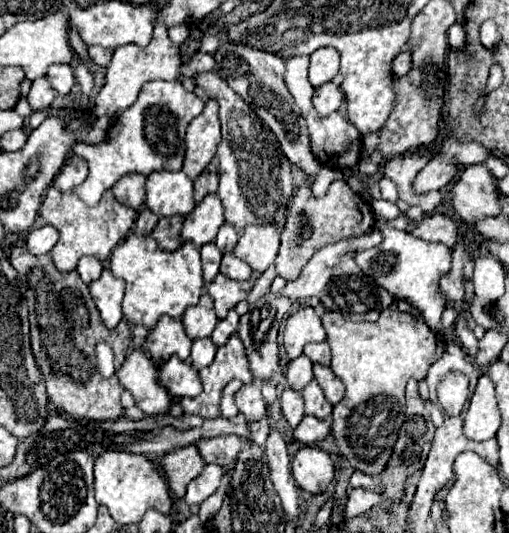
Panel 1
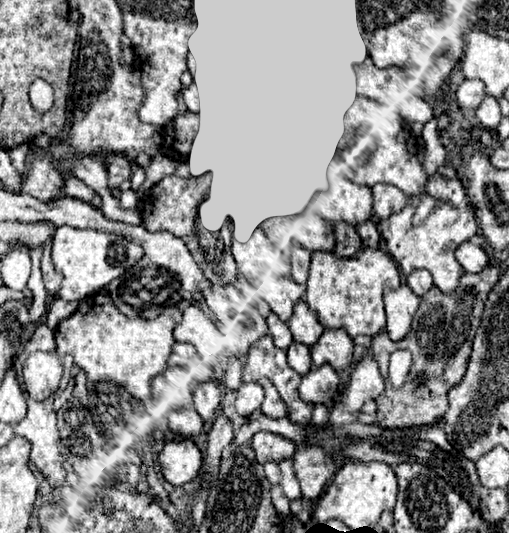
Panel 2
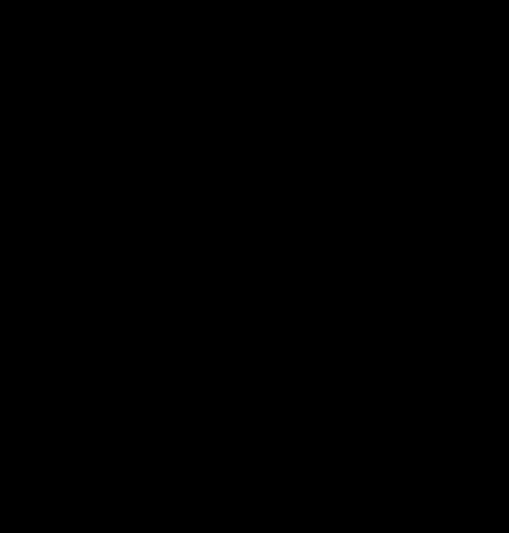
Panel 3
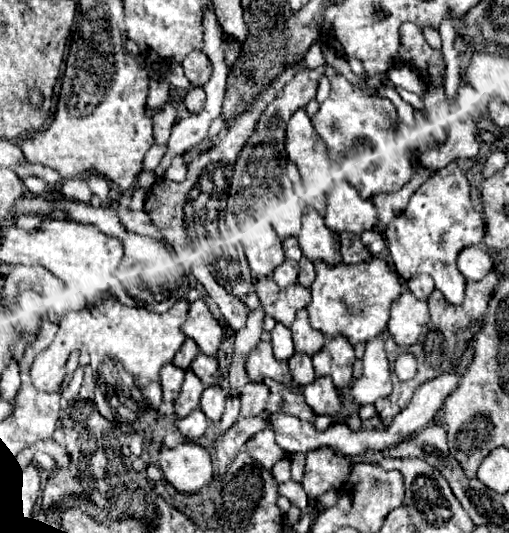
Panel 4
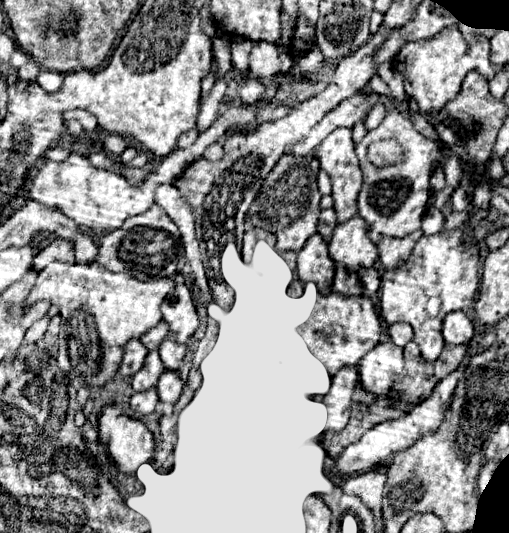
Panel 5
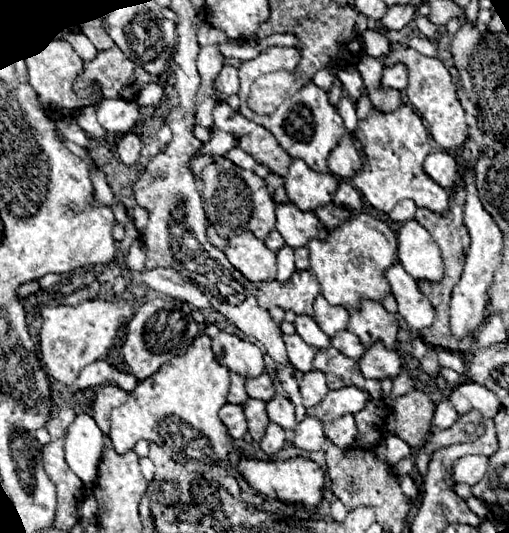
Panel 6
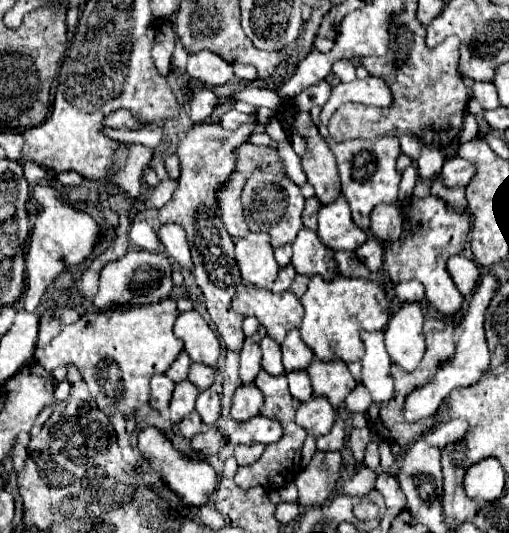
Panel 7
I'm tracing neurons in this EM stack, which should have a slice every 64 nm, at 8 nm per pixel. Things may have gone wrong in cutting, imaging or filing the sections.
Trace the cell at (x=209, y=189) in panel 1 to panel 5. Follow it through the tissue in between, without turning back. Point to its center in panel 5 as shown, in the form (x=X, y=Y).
(x=328, y=221)

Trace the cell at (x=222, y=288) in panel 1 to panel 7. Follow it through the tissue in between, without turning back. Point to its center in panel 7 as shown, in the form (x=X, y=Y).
(x=279, y=313)

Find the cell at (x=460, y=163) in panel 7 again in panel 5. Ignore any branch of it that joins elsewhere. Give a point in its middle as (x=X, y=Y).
(x=498, y=239)

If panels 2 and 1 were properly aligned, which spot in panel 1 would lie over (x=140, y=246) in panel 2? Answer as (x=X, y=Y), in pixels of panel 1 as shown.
(x=367, y=252)

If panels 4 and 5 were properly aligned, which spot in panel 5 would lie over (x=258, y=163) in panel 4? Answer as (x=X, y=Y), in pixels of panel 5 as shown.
(x=294, y=167)

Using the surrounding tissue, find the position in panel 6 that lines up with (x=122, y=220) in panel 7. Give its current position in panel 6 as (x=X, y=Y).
(x=116, y=290)

